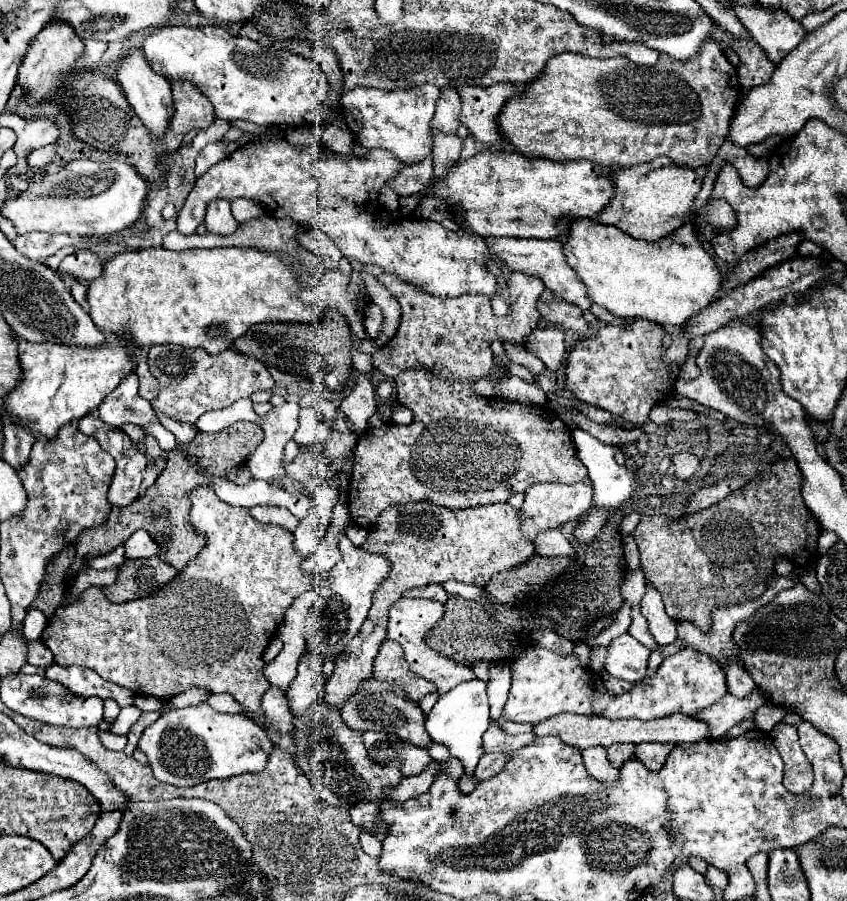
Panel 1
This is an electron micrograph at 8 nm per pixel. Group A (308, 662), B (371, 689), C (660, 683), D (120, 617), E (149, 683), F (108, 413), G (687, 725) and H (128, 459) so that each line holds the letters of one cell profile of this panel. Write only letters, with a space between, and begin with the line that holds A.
A
B
C
D E
F
G
H

